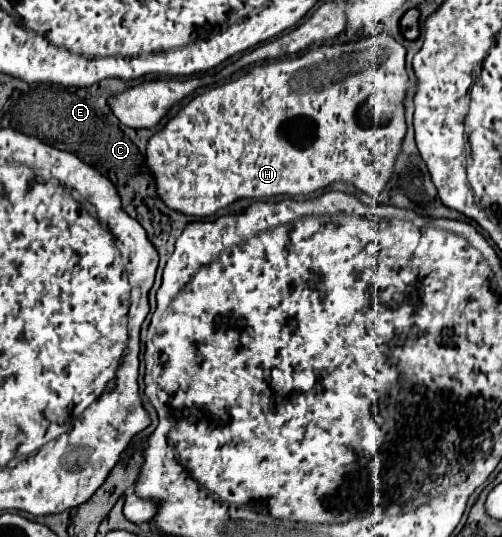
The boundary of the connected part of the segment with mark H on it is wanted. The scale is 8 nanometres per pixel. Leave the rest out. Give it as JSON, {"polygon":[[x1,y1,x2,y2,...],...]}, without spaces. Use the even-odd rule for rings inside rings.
{"polygon":[[379,31,373,37,363,39,363,41,317,45,317,47,299,54,299,57,295,57,295,59,279,59,279,61,273,61,273,63,263,62,252,65,249,71,245,71,241,77,231,79,231,81,227,81,219,87,207,89,201,95,193,97,187,105,183,105,177,111,175,117,171,117,161,127,161,131,157,131,147,141,145,167,147,167,149,175,153,177,157,199,161,199,171,211,177,211,177,213,183,213,183,215,189,215,189,217,213,217,219,209,227,209,229,205,233,205,239,199,259,199,261,201,261,199,273,199,277,195,293,195,293,197,309,195,309,193,315,193,317,189,323,189,323,187,337,183,337,181,351,183,351,185,355,185,355,189,359,193,367,195,369,199,377,199,383,193,385,185,389,183,389,179,393,175,393,167,395,167,395,161,401,153,403,137,407,133,407,123,405,123,407,87,409,87,409,75,407,75,407,69,405,69,405,47,385,31]]}

